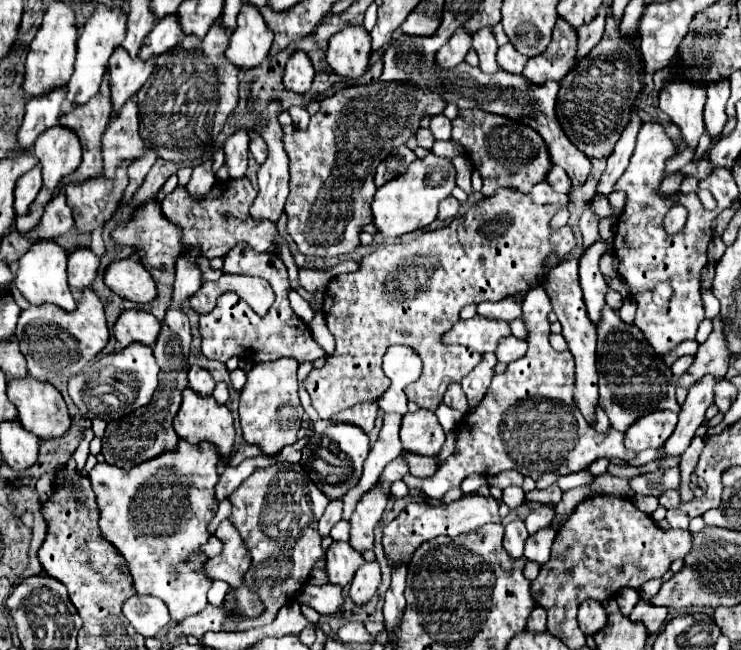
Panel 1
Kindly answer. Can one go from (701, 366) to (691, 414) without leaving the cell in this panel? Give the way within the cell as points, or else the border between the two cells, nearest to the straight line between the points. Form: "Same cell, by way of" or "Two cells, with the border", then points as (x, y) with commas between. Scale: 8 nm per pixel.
Two cells, with the border (688, 390), (692, 385), (694, 385), (694, 383), (700, 382), (700, 379), (703, 379), (705, 377), (711, 377), (717, 380)

